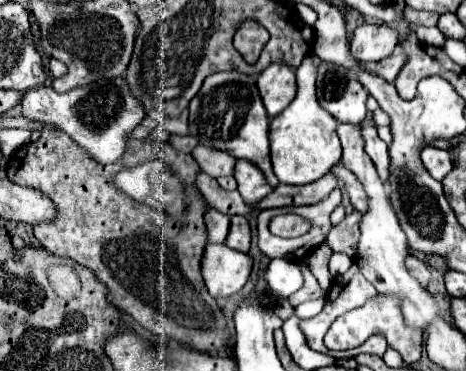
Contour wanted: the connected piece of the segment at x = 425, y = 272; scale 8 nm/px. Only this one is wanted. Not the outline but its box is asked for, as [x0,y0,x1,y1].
[408,255,432,287]

